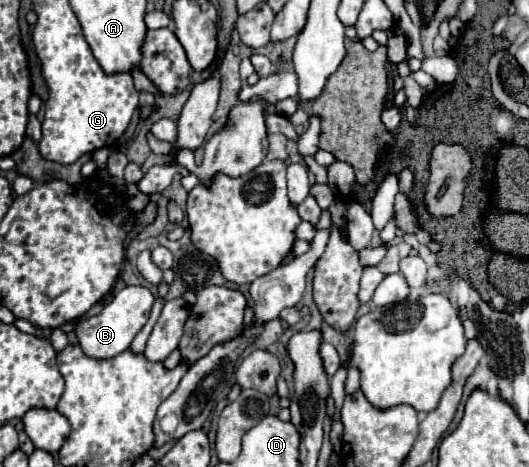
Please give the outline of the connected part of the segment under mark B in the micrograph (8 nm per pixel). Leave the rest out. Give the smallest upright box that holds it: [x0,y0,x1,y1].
[74,285,154,359]

